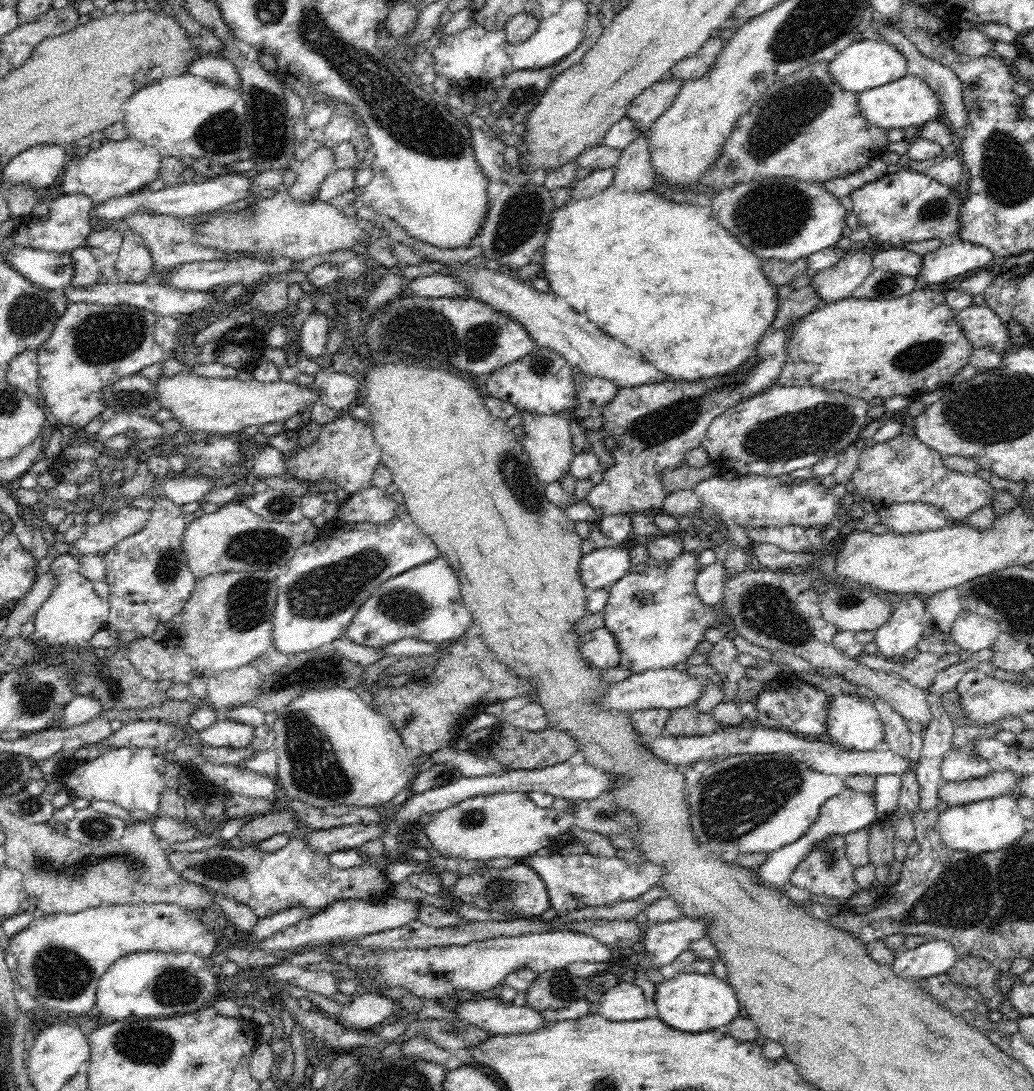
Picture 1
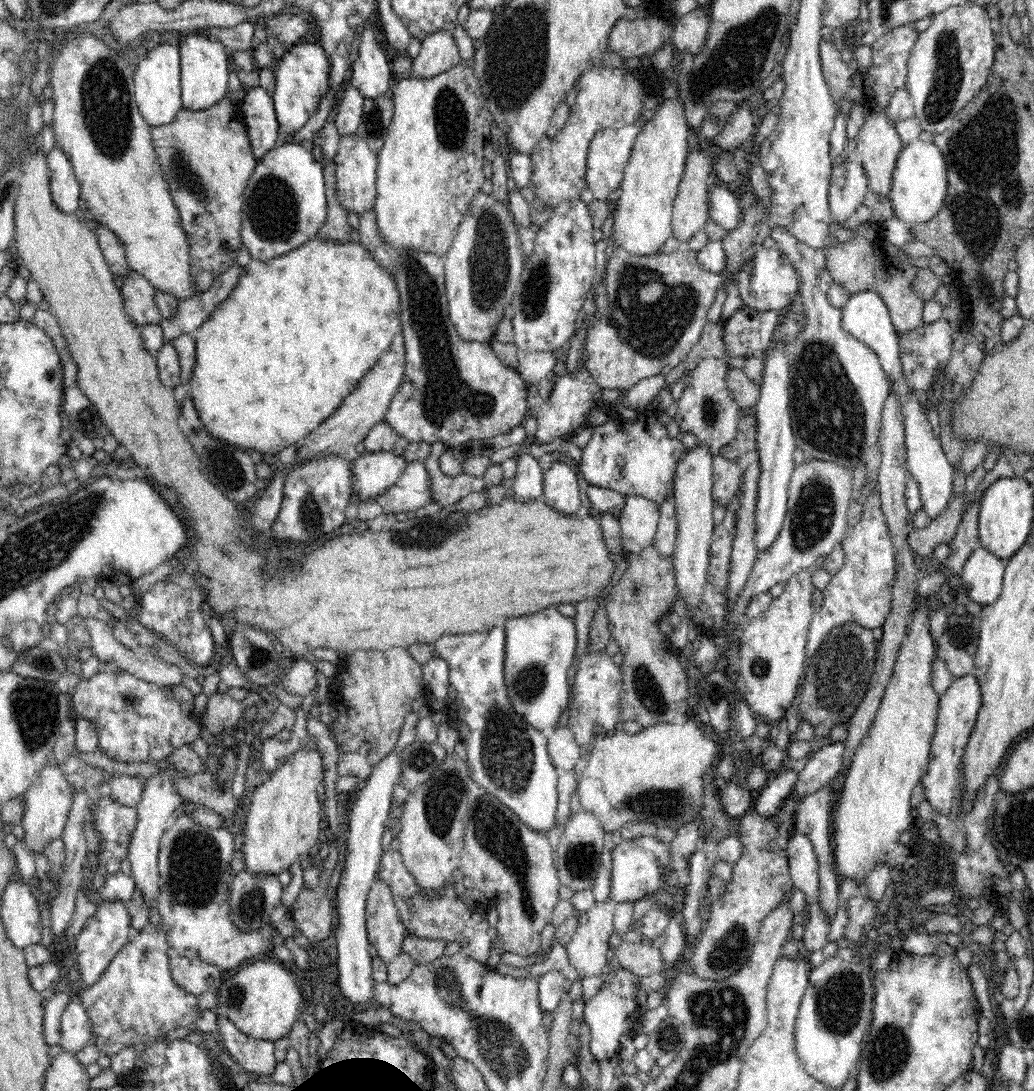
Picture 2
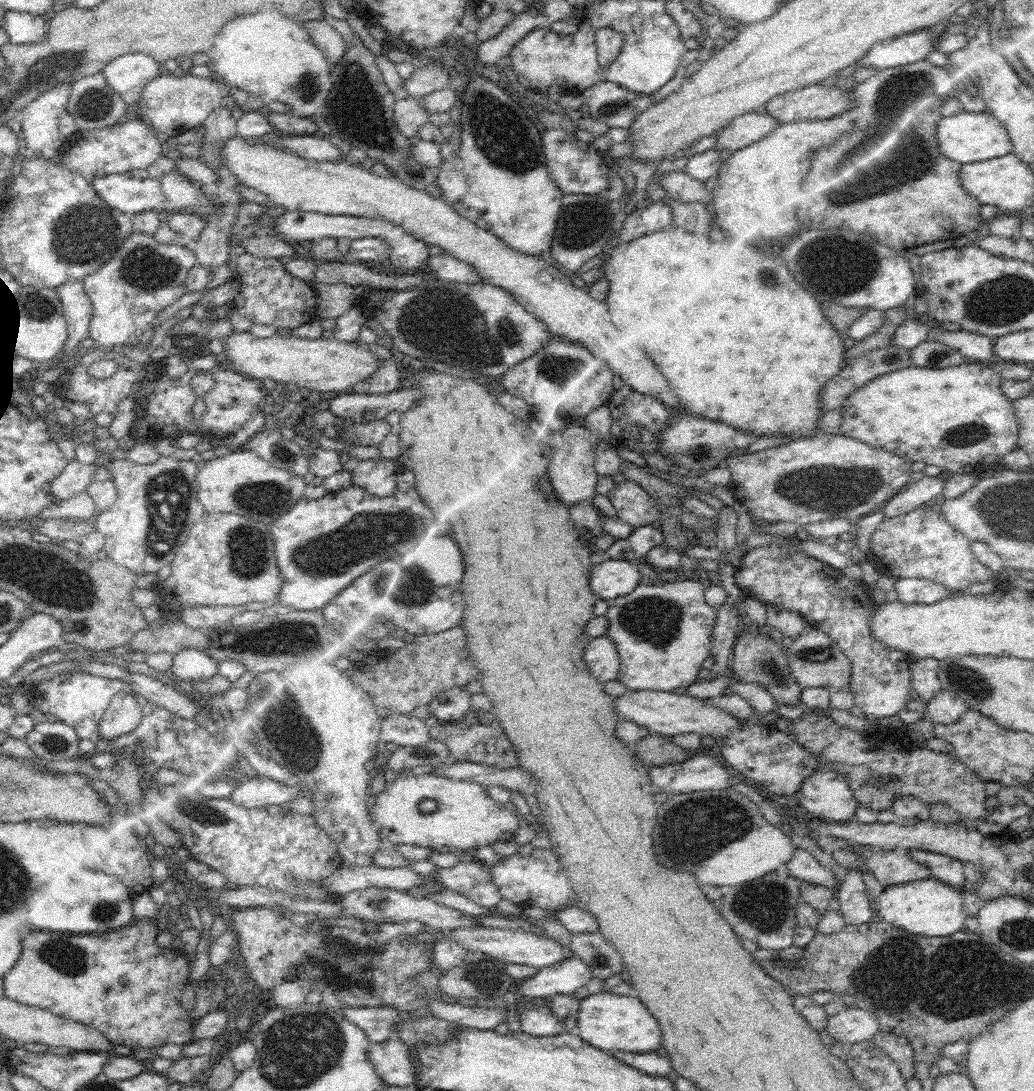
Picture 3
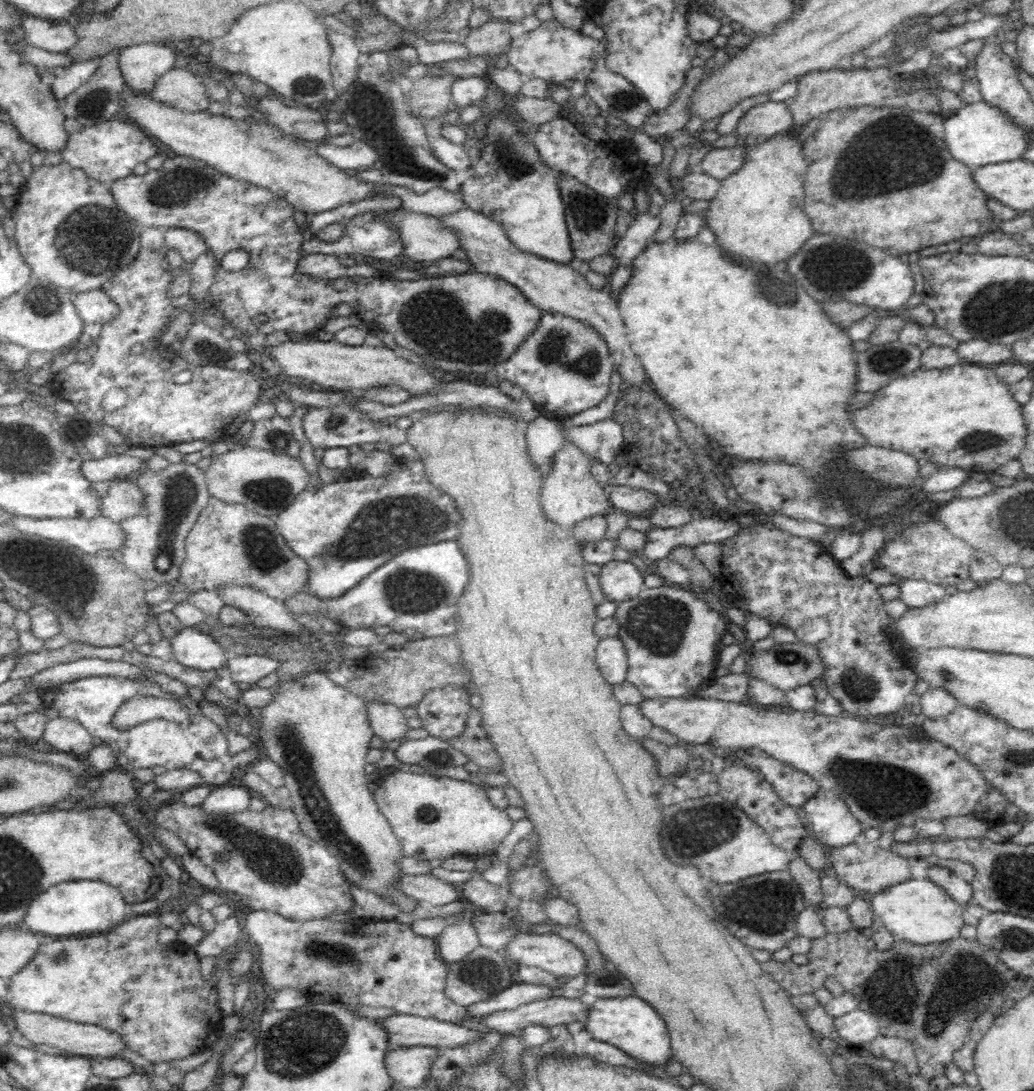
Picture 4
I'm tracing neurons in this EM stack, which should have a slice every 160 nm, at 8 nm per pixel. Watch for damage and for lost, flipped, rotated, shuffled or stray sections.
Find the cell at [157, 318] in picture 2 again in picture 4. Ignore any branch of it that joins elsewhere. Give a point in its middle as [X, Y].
[766, 119]

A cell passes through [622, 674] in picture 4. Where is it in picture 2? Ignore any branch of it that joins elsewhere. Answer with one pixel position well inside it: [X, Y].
[638, 518]

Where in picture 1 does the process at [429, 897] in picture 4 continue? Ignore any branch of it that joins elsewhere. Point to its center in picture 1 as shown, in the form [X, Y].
[345, 919]

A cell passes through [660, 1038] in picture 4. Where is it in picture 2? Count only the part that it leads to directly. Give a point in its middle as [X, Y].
[1007, 515]

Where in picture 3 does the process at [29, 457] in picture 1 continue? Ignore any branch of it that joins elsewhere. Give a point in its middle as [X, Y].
[77, 309]

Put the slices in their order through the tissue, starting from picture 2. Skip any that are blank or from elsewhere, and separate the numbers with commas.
2, 1, 3, 4

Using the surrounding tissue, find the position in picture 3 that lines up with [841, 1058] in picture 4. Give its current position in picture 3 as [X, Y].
[845, 1054]

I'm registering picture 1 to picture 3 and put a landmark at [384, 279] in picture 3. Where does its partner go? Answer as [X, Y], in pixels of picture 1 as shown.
[338, 305]

